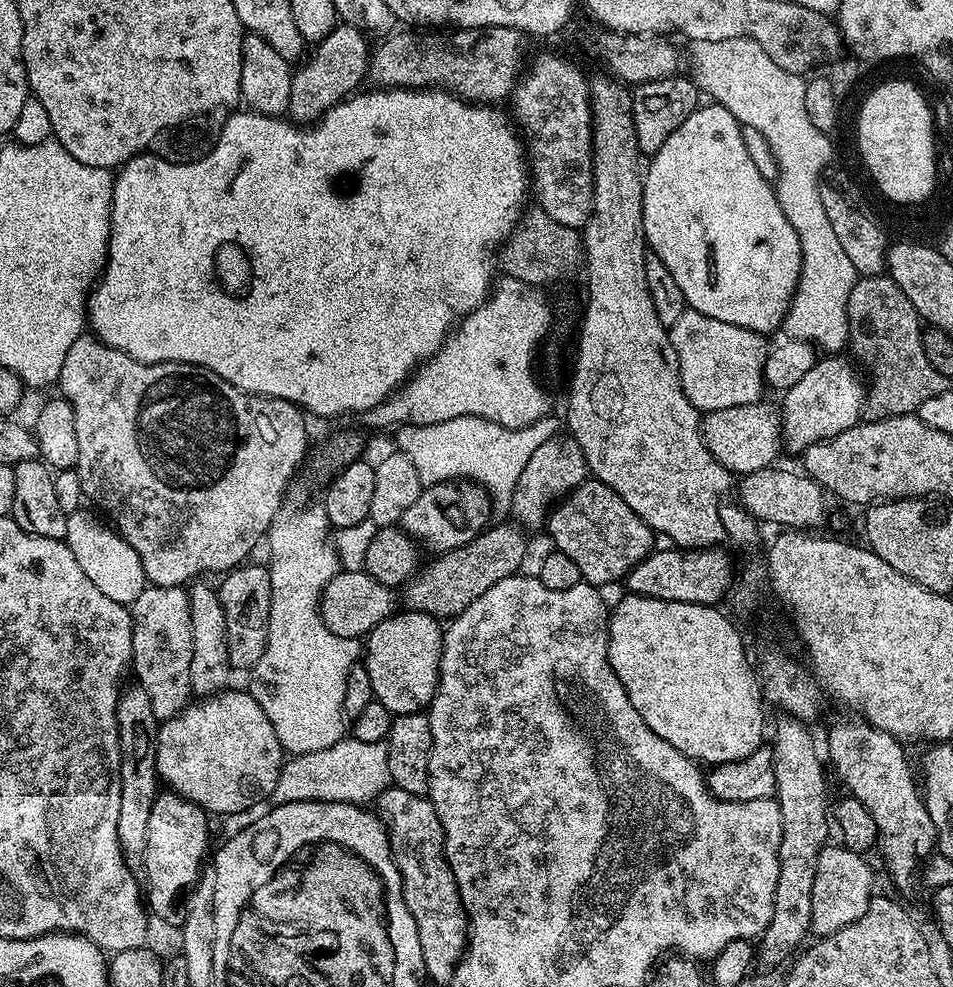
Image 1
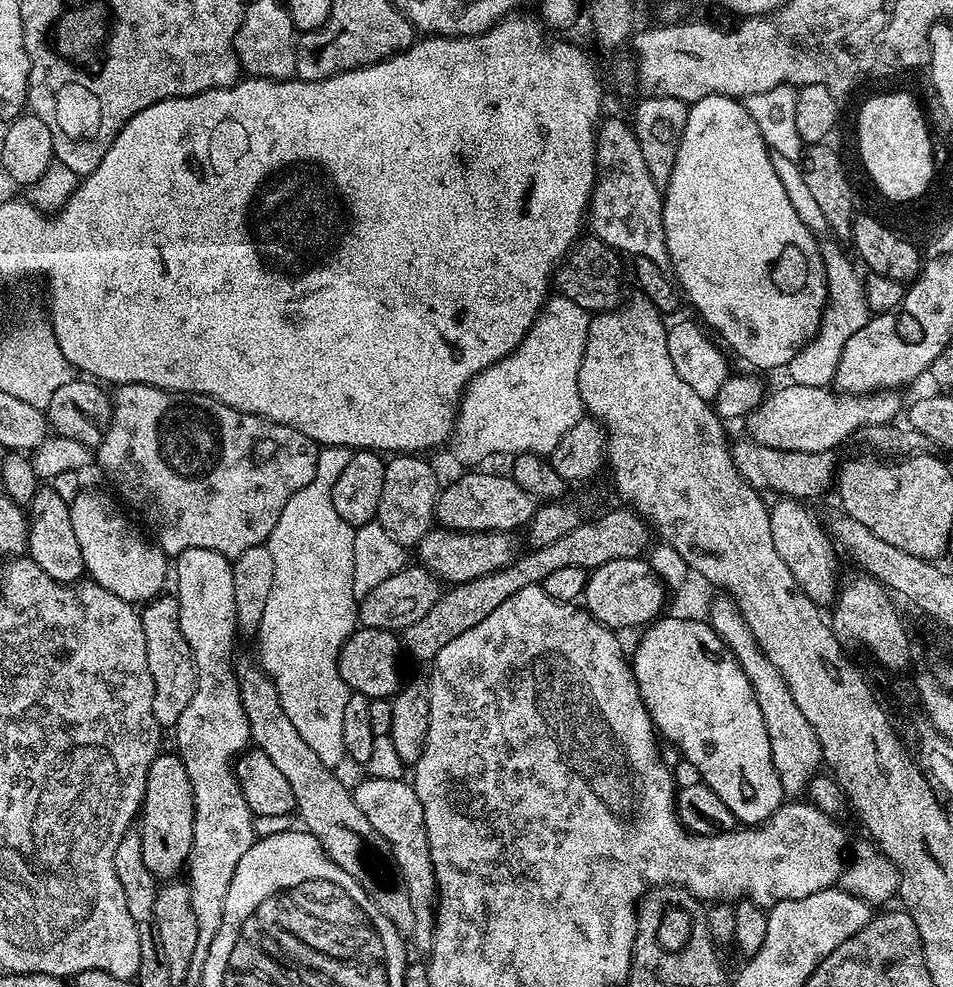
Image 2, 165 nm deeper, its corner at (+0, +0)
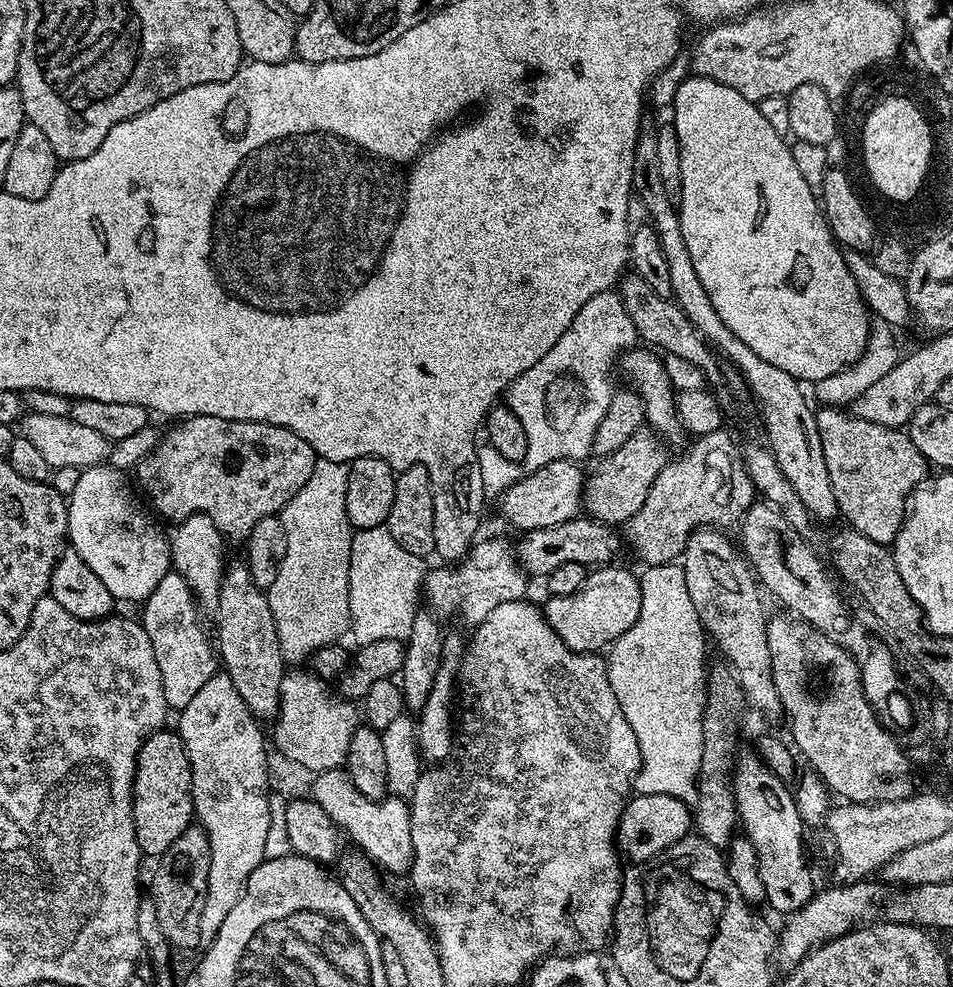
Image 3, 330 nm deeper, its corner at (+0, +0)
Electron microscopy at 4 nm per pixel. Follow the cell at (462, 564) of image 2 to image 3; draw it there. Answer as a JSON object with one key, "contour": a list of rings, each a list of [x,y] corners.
{"contour":[[[577,518],[570,522],[558,522],[558,526],[539,528],[525,532],[519,538],[520,545],[515,545],[515,553],[520,566],[529,577],[547,578],[558,566],[566,562],[578,562],[589,566],[608,566],[622,548],[622,540],[615,536],[613,529],[601,521],[591,518]]]}

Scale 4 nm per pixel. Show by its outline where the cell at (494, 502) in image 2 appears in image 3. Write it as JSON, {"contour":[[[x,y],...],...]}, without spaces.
{"contour":[[[551,460],[542,468],[529,471],[525,480],[512,484],[500,500],[500,512],[521,533],[539,528],[558,526],[558,522],[570,522],[581,515],[584,503],[586,472],[574,460]]]}

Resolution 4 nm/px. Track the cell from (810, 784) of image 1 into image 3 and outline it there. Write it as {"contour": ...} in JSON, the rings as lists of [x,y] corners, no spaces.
{"contour":[[[715,527],[698,528],[688,538],[682,563],[686,574],[686,590],[694,601],[694,610],[702,622],[705,633],[716,643],[725,656],[728,668],[740,683],[747,707],[761,712],[770,719],[781,719],[784,707],[778,698],[778,690],[772,677],[772,655],[768,641],[769,617],[764,616],[764,604],[760,601],[761,589],[749,565],[742,558],[737,545],[727,540],[723,531]]]}

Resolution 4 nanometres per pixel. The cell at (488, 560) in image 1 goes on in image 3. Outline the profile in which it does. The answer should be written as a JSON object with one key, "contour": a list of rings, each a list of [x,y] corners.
{"contour":[[[651,429],[635,431],[608,456],[601,457],[594,472],[585,479],[583,511],[609,526],[626,524],[642,508],[651,486],[668,461],[663,441]]]}

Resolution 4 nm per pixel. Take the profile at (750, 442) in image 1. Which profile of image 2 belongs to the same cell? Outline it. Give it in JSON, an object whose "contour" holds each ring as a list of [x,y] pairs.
{"contour":[[[791,382],[785,385],[777,392],[769,391],[760,405],[746,417],[747,435],[774,450],[832,452],[859,428],[864,430],[875,424],[892,424],[895,416],[902,412],[901,393],[891,388],[855,396],[852,392],[835,392],[831,387],[798,386]]]}

